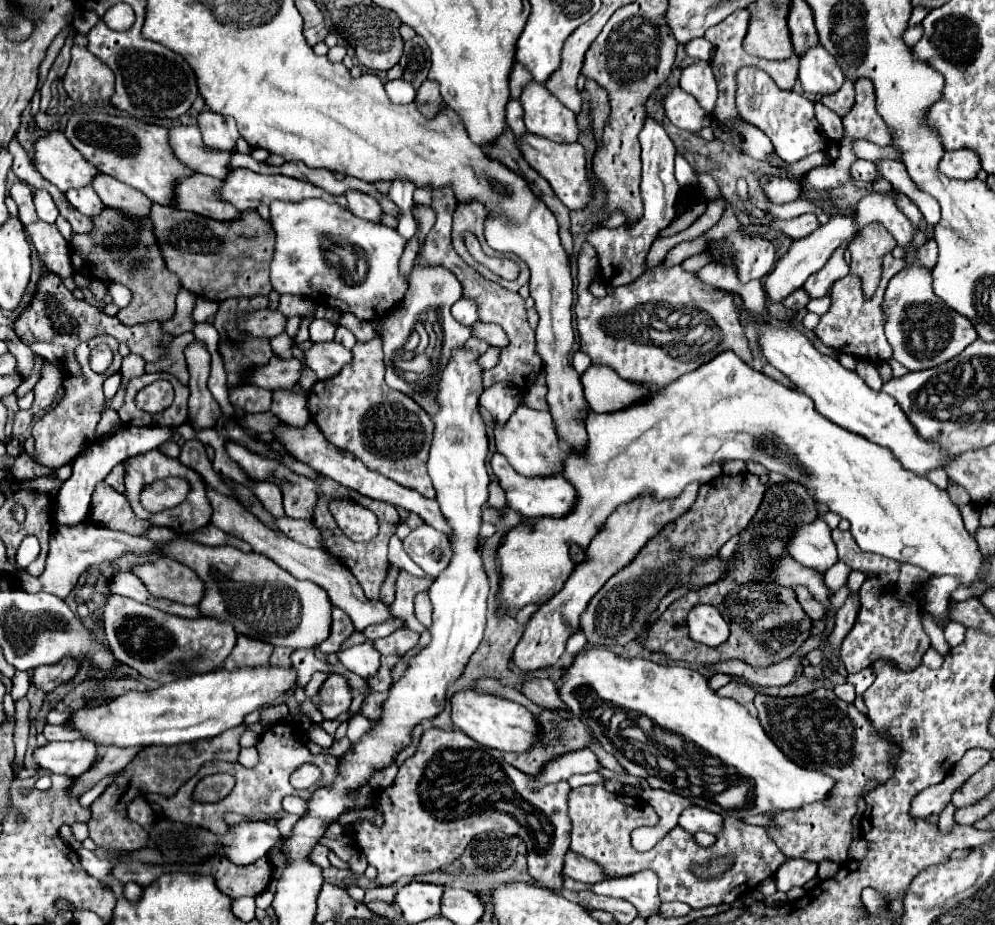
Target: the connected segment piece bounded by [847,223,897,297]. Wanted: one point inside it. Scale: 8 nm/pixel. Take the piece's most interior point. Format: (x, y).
(874, 242)

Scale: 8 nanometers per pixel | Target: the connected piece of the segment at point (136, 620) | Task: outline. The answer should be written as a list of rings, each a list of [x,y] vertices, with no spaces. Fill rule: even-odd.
[[[115,593],[105,595],[103,627],[105,627],[105,639],[113,649],[113,653],[117,655],[117,659],[149,679],[159,679],[159,683],[169,683],[179,675],[187,677],[221,667],[223,659],[233,651],[237,639],[233,625],[207,617],[197,617],[197,619],[177,617]],[[195,655],[201,655],[199,663],[197,661],[189,665],[181,663]]]

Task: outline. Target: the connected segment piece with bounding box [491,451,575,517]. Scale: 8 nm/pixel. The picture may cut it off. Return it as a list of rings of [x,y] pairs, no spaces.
[[[499,451],[491,457],[491,469],[507,495],[507,507],[521,513],[523,517],[563,517],[571,511],[575,503],[575,489],[561,475],[523,477],[507,463],[507,459]]]

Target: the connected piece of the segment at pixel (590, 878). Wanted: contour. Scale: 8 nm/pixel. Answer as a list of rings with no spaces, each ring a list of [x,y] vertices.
[[[571,849],[565,853],[563,875],[571,877],[571,879],[577,879],[577,881],[583,881],[583,883],[591,883],[591,885],[605,879],[605,875],[603,875],[603,871],[597,863],[573,853]]]

